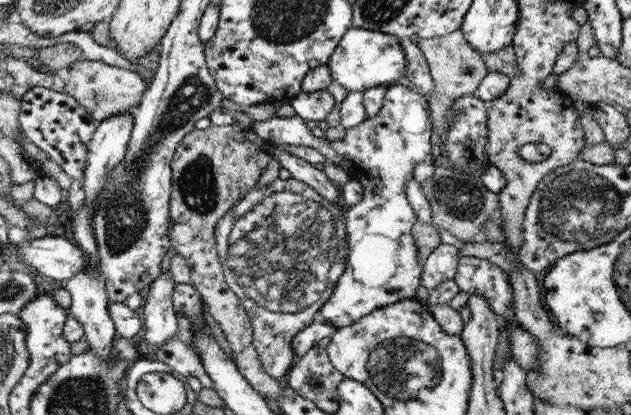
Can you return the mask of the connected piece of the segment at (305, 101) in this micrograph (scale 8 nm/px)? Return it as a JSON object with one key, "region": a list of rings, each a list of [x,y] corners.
{"region":[[[317,90],[312,92],[300,92],[297,97],[290,101],[296,115],[308,120],[325,120],[327,114],[335,106],[334,98],[328,90]]]}

